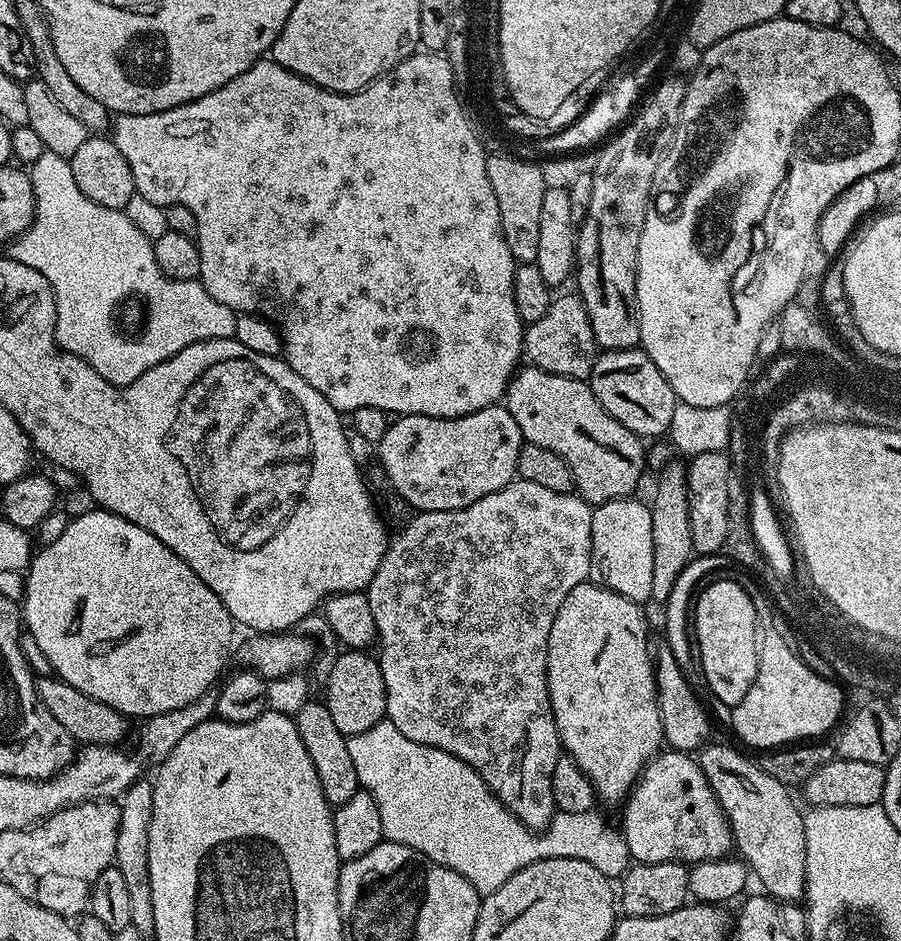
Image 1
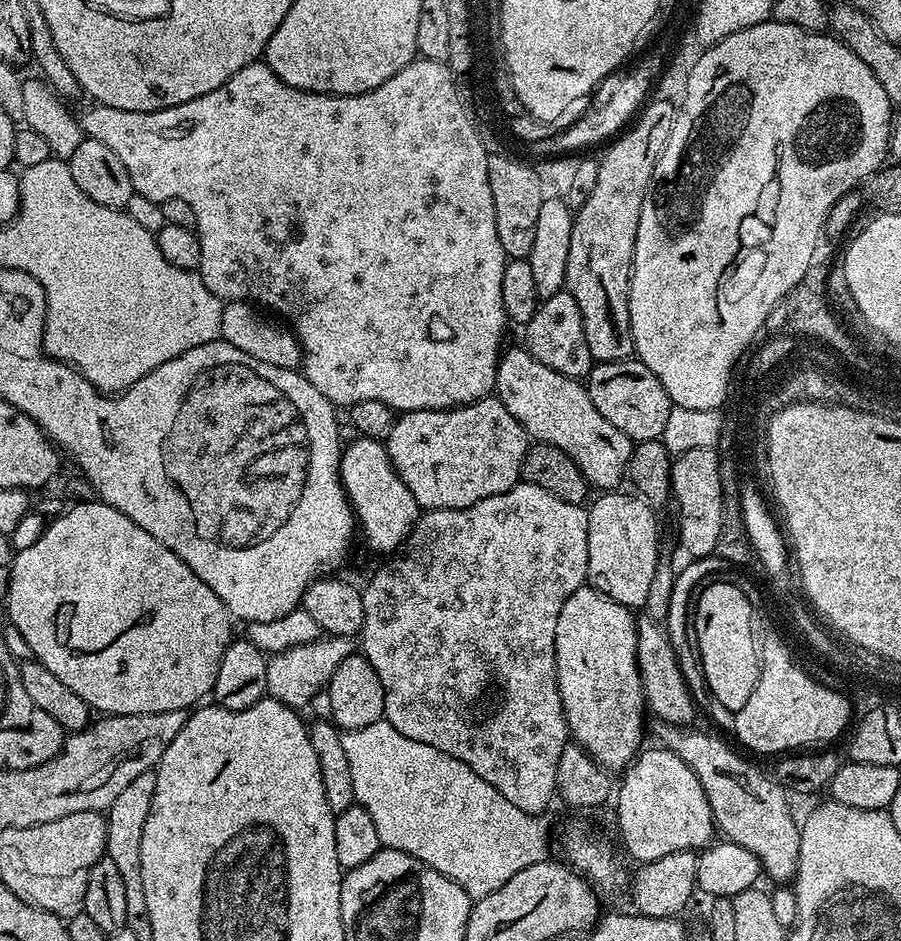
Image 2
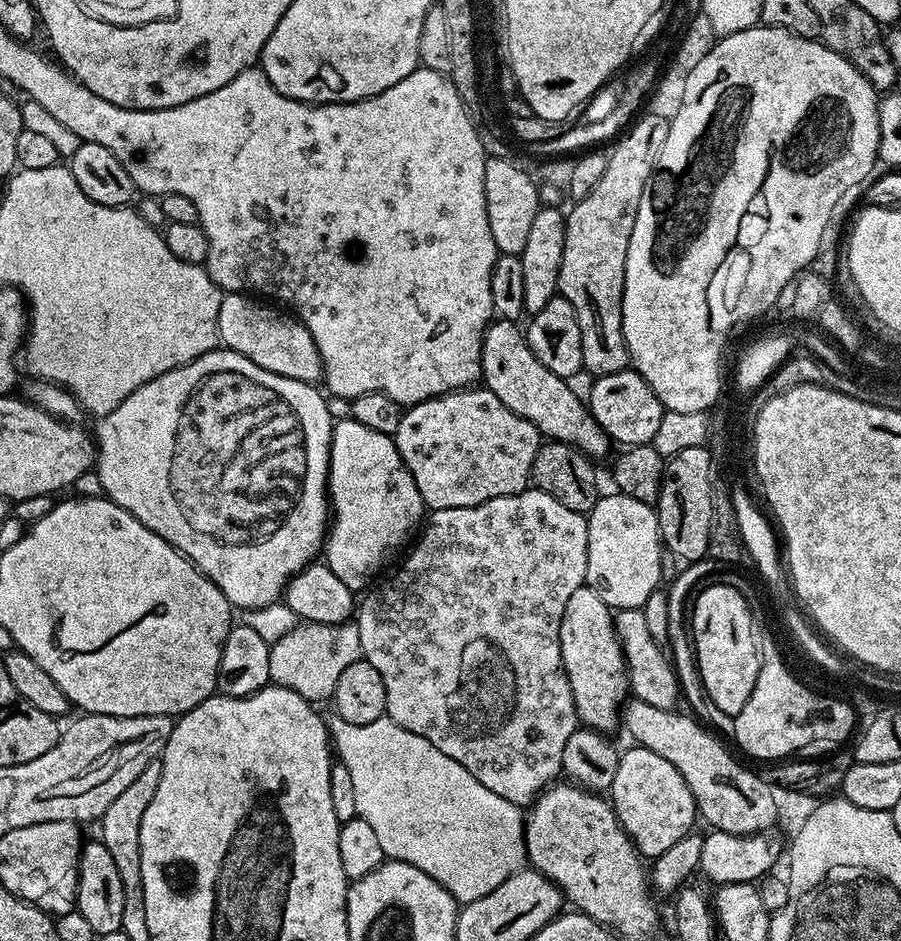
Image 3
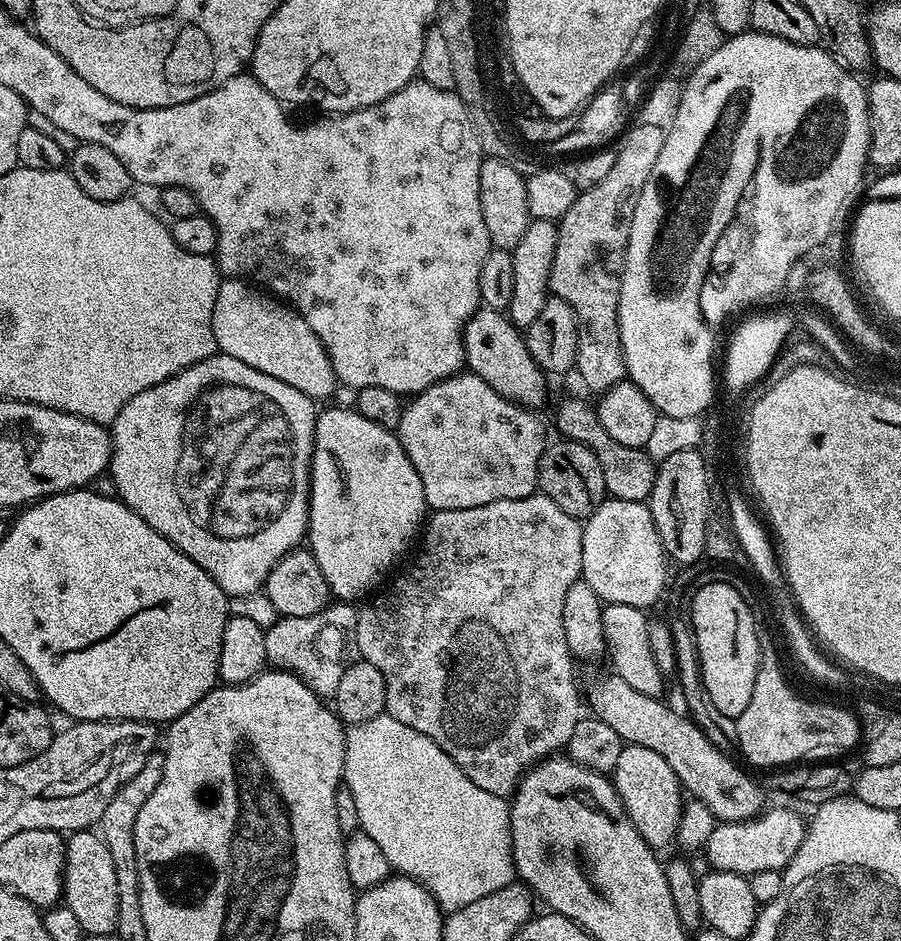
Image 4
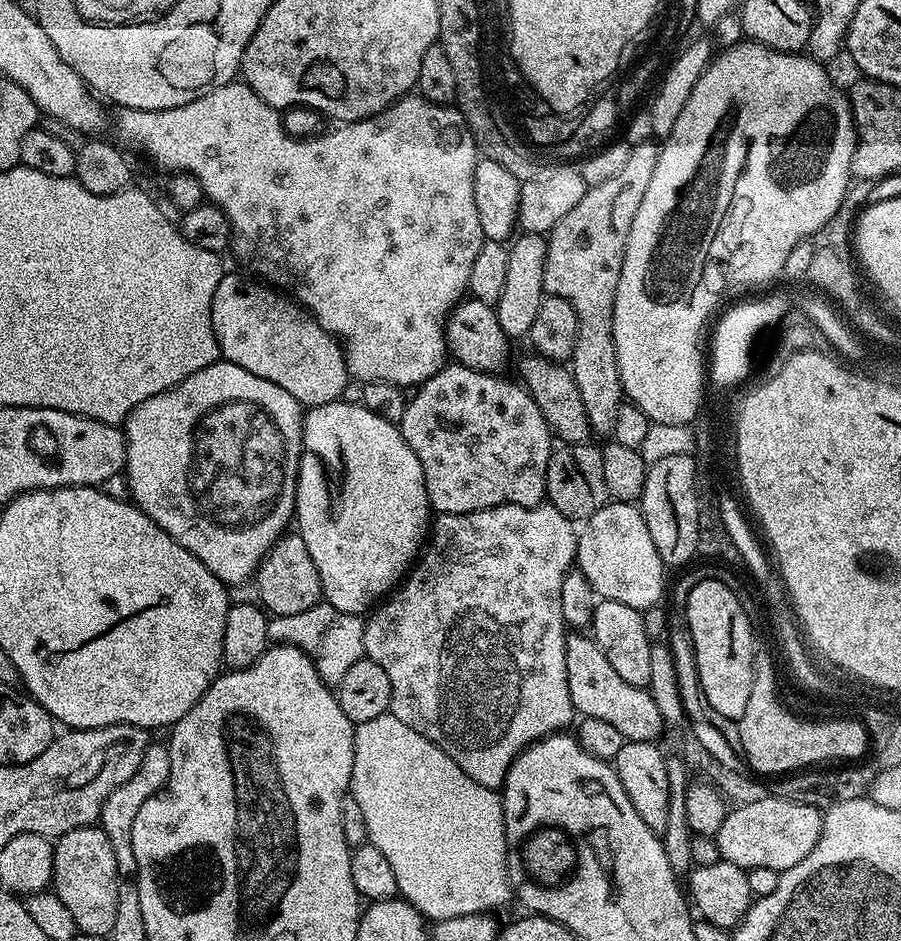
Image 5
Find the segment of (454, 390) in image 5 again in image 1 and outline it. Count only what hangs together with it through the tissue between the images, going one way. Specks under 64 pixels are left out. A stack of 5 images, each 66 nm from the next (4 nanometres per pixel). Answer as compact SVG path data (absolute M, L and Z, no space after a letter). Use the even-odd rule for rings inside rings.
M492 404L458 418L402 416L389 423L378 451L392 488L416 512L462 510L517 479L518 450L526 443L506 406Z

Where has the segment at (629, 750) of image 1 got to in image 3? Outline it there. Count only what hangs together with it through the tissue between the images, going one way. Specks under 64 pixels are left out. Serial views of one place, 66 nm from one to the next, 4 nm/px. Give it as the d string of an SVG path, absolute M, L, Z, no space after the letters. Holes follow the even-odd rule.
M585 586L570 594L566 610L562 610L560 649L579 723L593 732L612 734L621 723L622 709L630 696L628 668L616 633L613 609L592 588Z

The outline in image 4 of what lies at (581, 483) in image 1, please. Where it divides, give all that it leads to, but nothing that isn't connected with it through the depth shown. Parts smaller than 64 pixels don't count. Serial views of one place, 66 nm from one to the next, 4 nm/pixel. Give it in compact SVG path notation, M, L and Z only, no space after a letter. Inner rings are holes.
M479 307L464 327L464 358L467 367L486 386L494 386L498 394L526 408L540 410L548 396L544 369L532 360L527 339L505 313L493 308Z

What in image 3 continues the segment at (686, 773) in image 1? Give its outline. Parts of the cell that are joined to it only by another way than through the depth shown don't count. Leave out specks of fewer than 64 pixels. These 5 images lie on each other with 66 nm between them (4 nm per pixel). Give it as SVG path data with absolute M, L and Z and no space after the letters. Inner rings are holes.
M639 746L631 747L620 752L618 771L614 773L610 789L610 803L641 857L655 858L666 854L674 842L693 831L695 824L692 823L698 820L696 803L690 786L686 786L686 778L682 778L662 754Z

